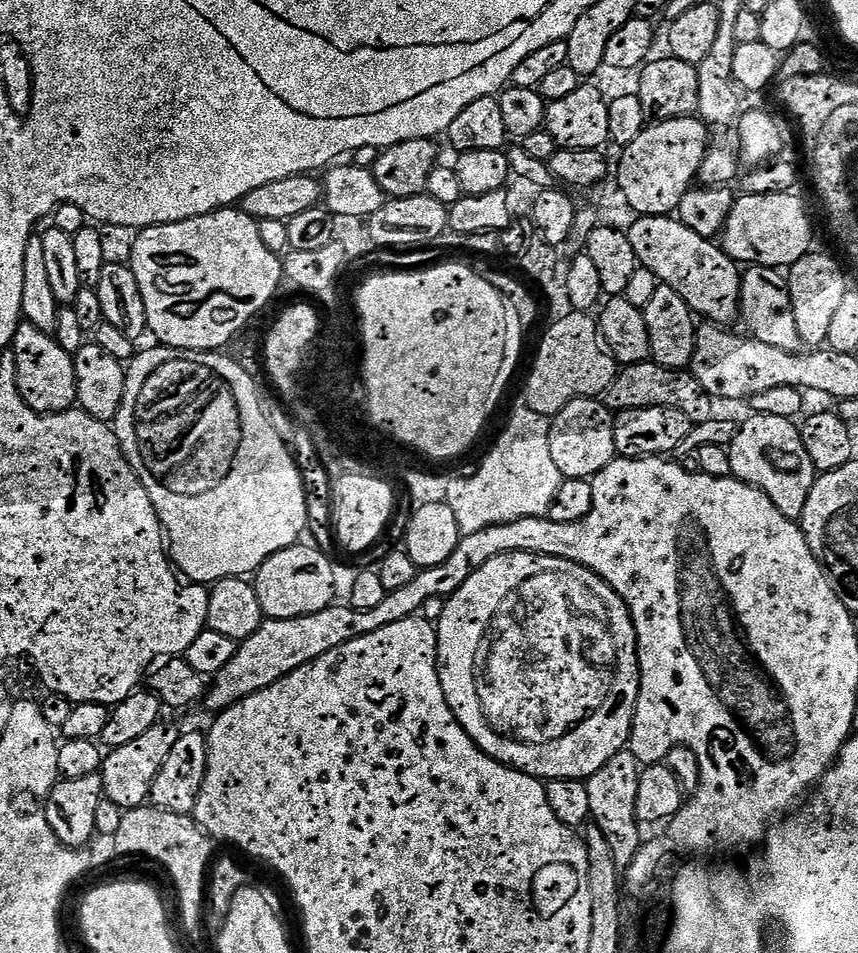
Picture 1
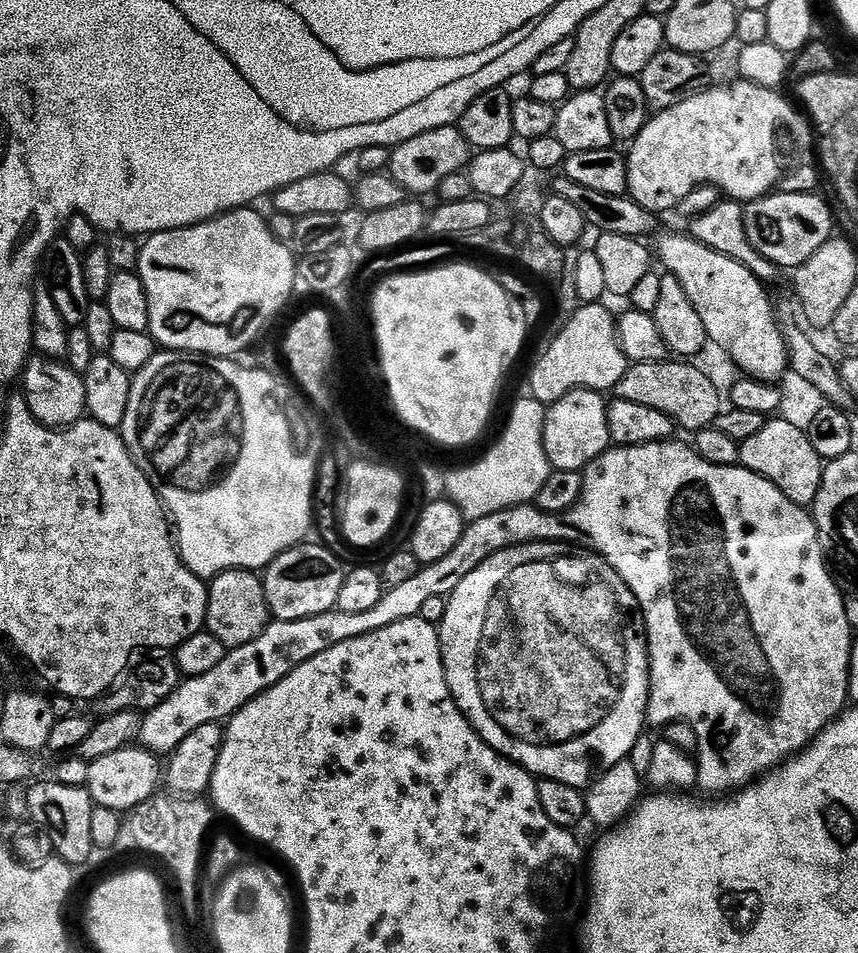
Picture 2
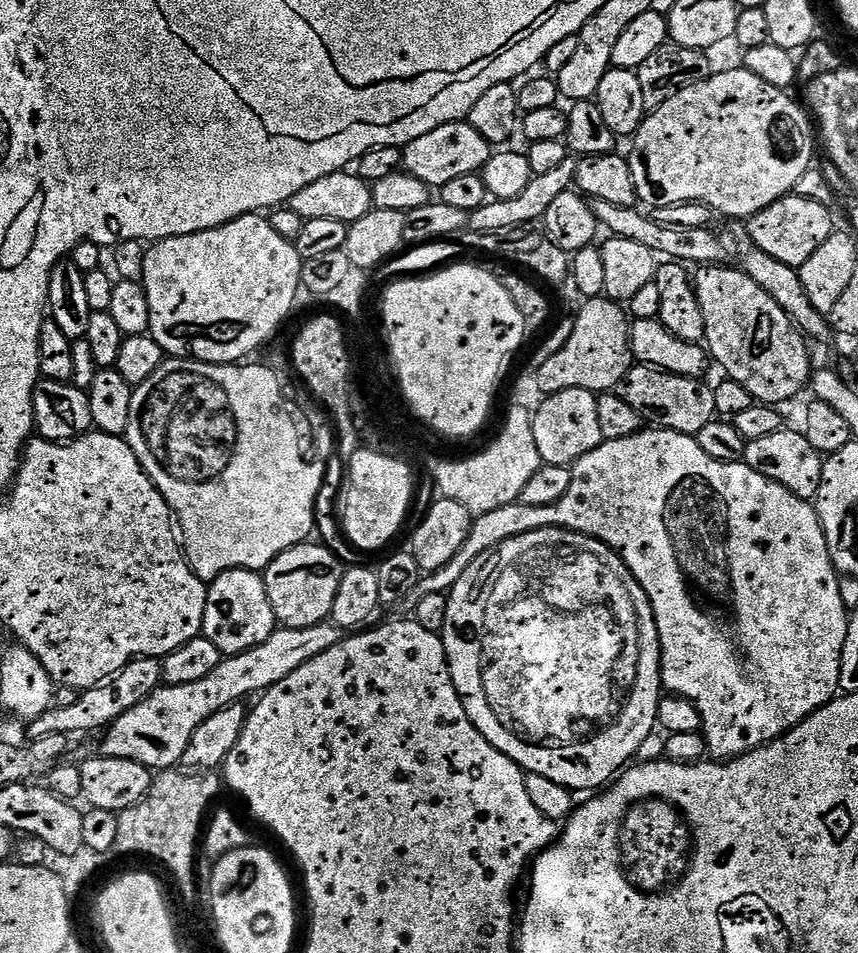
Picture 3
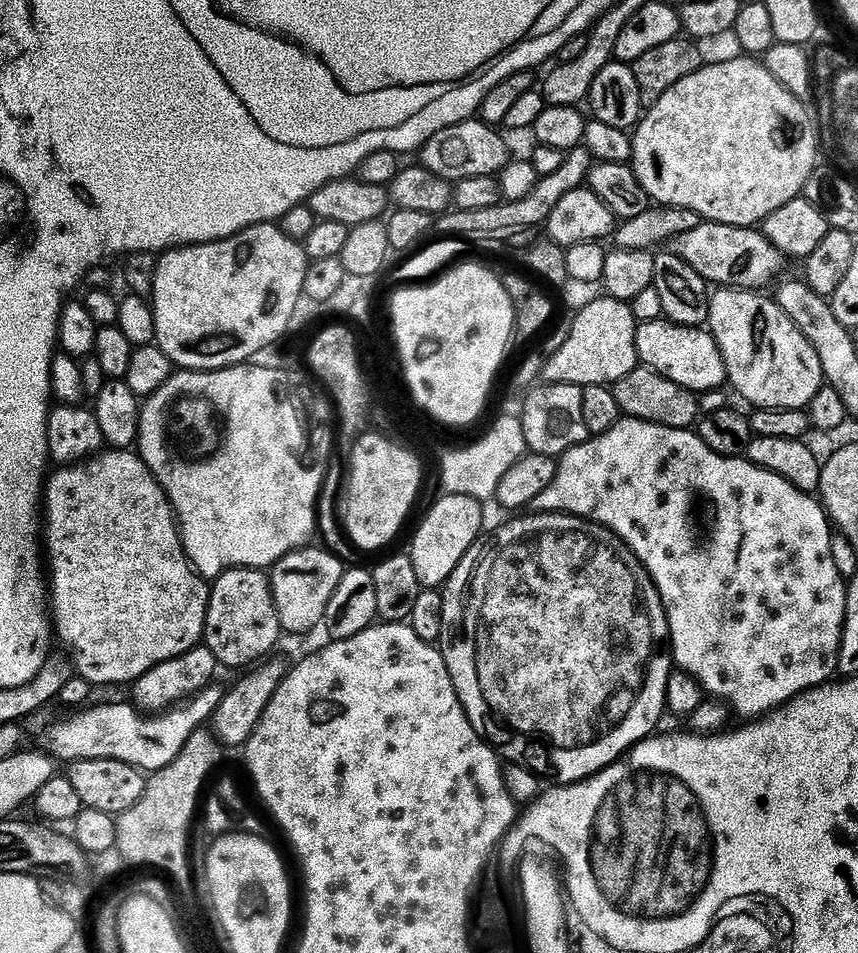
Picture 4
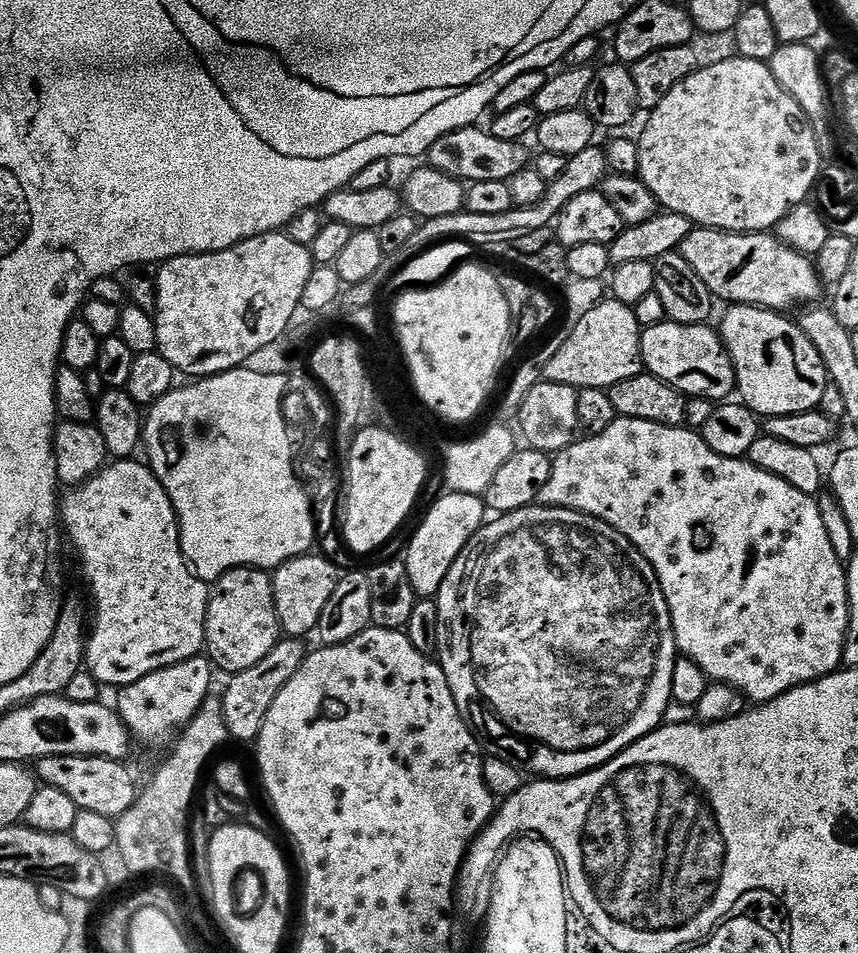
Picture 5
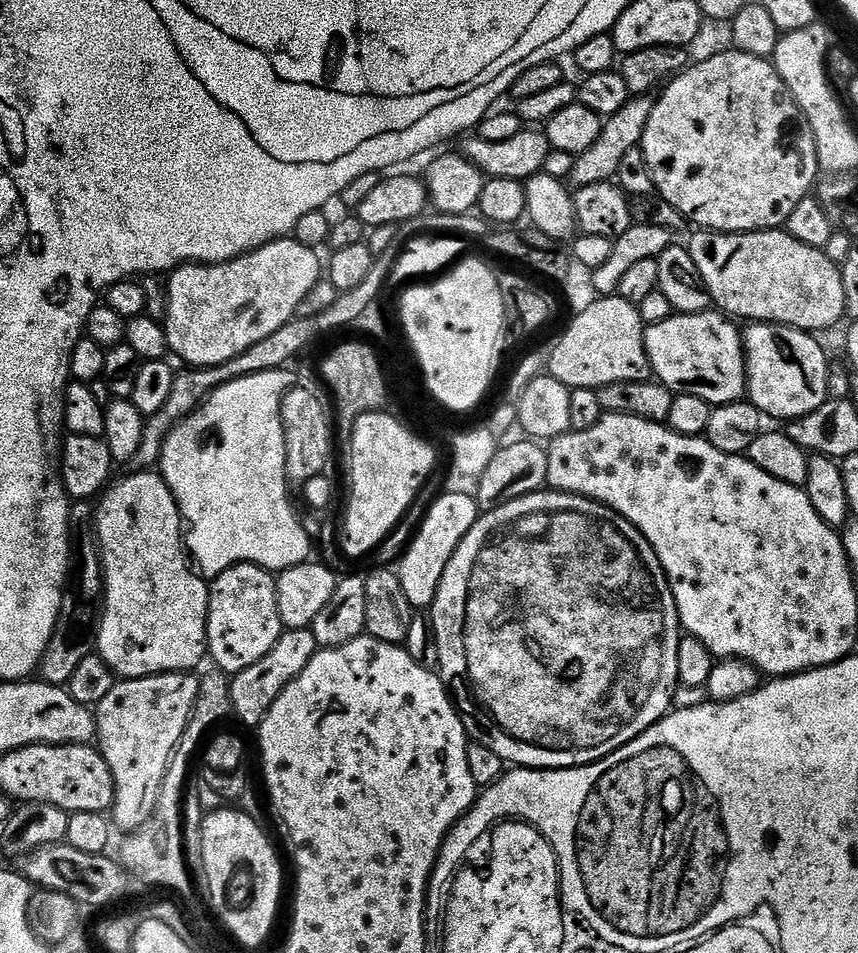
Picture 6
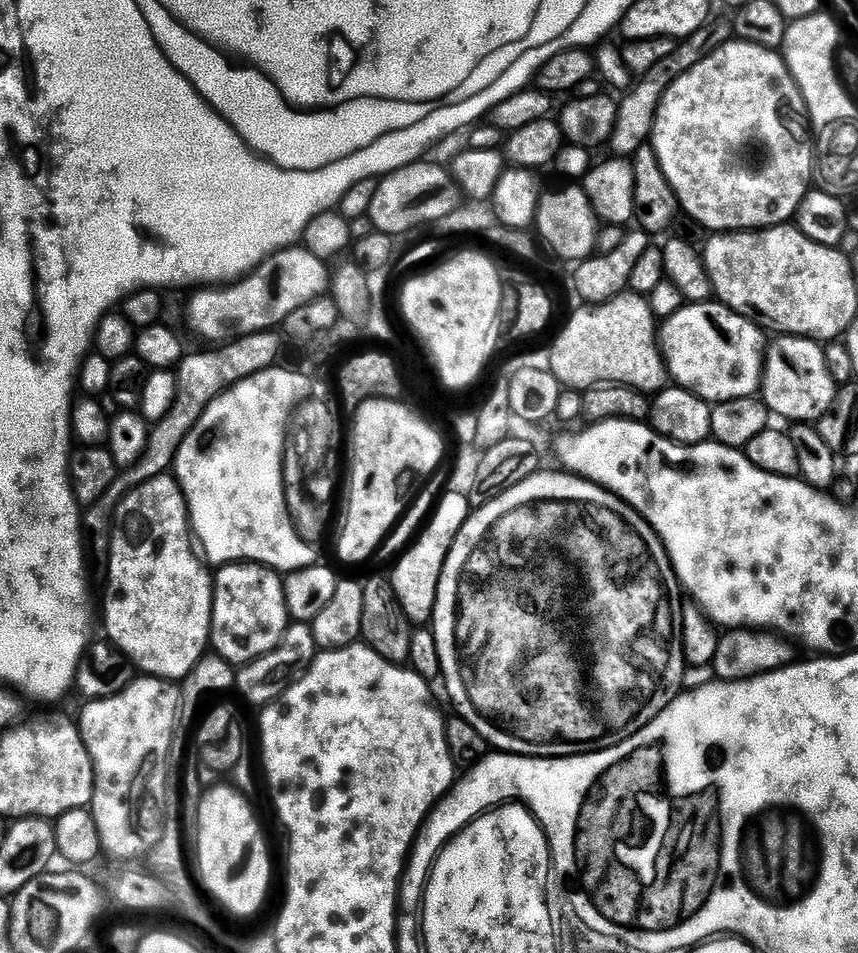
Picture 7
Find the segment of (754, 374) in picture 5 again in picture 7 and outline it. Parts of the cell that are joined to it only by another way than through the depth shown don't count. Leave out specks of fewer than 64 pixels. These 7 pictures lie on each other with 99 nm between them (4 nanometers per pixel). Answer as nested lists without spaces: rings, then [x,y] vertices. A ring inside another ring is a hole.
[[[780,334],[777,340],[767,345],[764,353],[764,375],[762,377],[762,399],[769,413],[781,416],[791,422],[815,422],[830,410],[830,402],[834,402],[837,385],[834,378],[830,378],[830,370],[826,370],[826,358],[824,348],[815,340],[809,340],[807,336],[790,336]]]

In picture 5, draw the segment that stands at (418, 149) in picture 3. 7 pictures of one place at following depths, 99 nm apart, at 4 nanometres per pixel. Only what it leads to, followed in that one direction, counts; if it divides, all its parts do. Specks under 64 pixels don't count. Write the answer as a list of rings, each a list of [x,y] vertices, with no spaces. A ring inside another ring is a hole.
[[[473,126],[454,130],[450,134],[438,138],[438,142],[434,142],[434,146],[430,146],[426,160],[431,167],[450,174],[456,180],[465,182],[502,182],[507,180],[511,182],[521,170],[529,167],[530,156],[528,160],[528,152],[523,148],[524,146],[519,140],[494,138],[492,131],[484,129],[483,132],[480,126]]]

